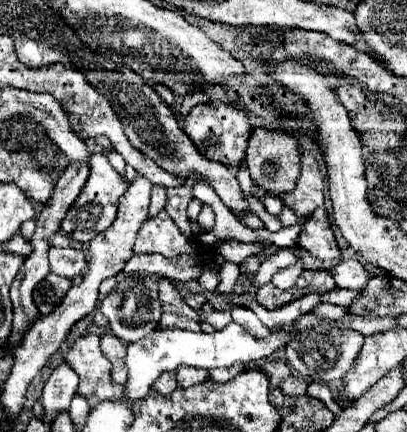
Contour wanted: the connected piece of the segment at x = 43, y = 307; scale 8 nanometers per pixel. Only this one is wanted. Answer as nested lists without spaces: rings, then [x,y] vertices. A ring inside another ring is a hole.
[[[48,274],[46,278],[42,278],[38,282],[38,286],[34,288],[34,304],[40,310],[42,316],[50,314],[64,298],[64,294],[72,288],[72,280],[58,276],[58,274]]]

